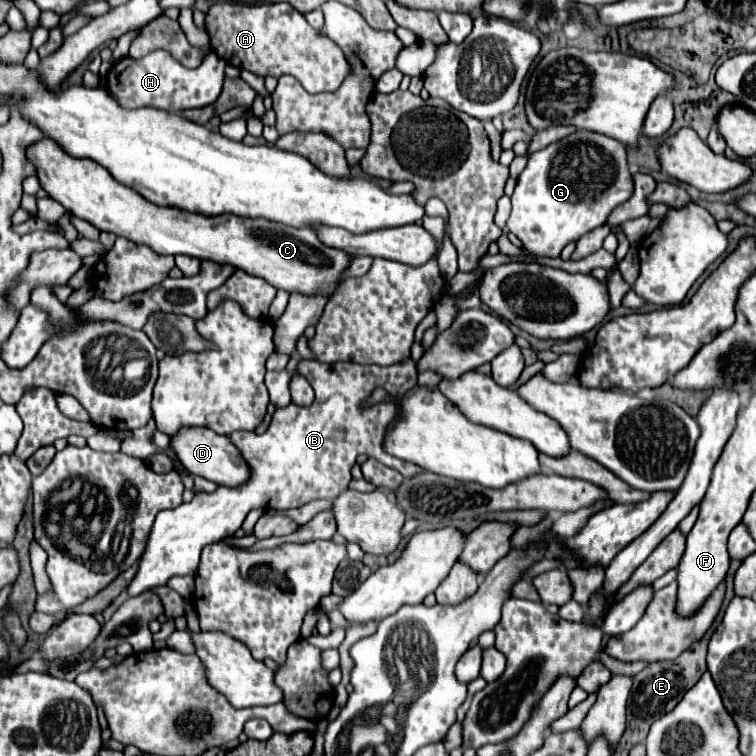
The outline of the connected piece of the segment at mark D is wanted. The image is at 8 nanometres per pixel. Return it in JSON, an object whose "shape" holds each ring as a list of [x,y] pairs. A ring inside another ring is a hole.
{"shape":[[[181,428],[177,436],[171,436],[171,450],[177,454],[179,462],[193,476],[203,476],[215,484],[239,486],[249,478],[249,468],[241,458],[239,450],[231,444],[227,436],[221,436],[209,428]]]}

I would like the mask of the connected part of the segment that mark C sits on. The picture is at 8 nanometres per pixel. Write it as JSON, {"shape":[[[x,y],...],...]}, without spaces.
{"shape":[[[43,138],[39,144],[29,146],[29,160],[37,164],[37,178],[41,188],[59,204],[63,204],[71,214],[91,222],[95,228],[113,232],[117,236],[123,236],[127,240],[133,240],[137,244],[147,244],[157,254],[187,254],[195,256],[199,260],[213,260],[217,264],[233,264],[253,276],[265,278],[269,284],[273,284],[277,290],[287,292],[301,292],[301,294],[325,294],[331,296],[337,286],[337,276],[349,266],[351,256],[347,256],[343,250],[335,250],[325,246],[315,230],[311,228],[289,228],[285,224],[273,224],[271,220],[249,220],[239,218],[235,214],[221,214],[221,216],[203,216],[193,214],[179,208],[165,208],[147,202],[141,198],[135,190],[129,190],[127,186],[119,184],[101,164],[89,158],[73,158],[65,154],[65,150],[53,140]]]}

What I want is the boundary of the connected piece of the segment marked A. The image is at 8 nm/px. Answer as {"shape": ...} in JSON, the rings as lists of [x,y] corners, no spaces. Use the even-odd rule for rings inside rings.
{"shape":[[[217,2],[209,8],[205,16],[205,30],[211,38],[211,48],[217,56],[221,56],[227,64],[233,64],[241,70],[249,70],[261,78],[265,76],[283,76],[291,74],[295,76],[301,86],[309,94],[319,92],[335,92],[345,76],[349,74],[349,64],[337,44],[333,44],[329,38],[319,36],[313,26],[307,24],[305,16],[297,12],[291,4],[241,4],[241,2]]]}

